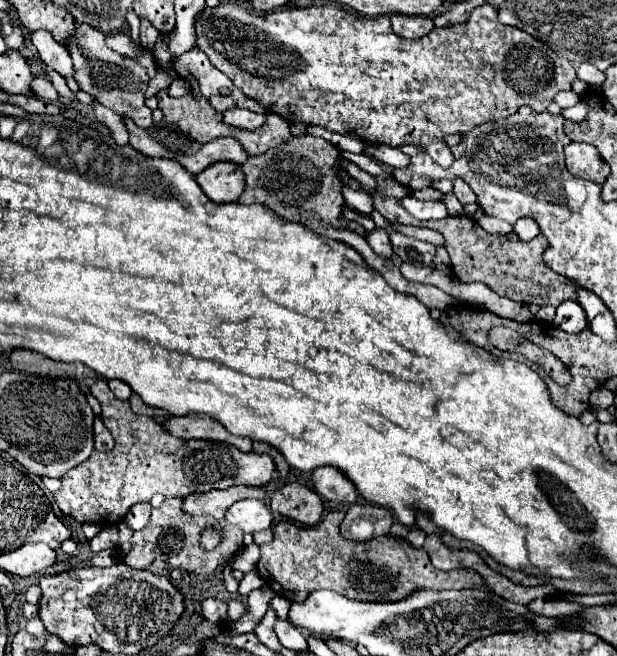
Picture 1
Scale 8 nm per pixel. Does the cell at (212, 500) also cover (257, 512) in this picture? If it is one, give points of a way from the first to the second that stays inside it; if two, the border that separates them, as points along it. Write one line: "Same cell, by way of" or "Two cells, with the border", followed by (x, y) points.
Two cells, with the border (224, 519), (225, 511), (231, 505), (233, 505), (233, 503), (236, 503), (241, 499), (258, 499), (267, 501)

